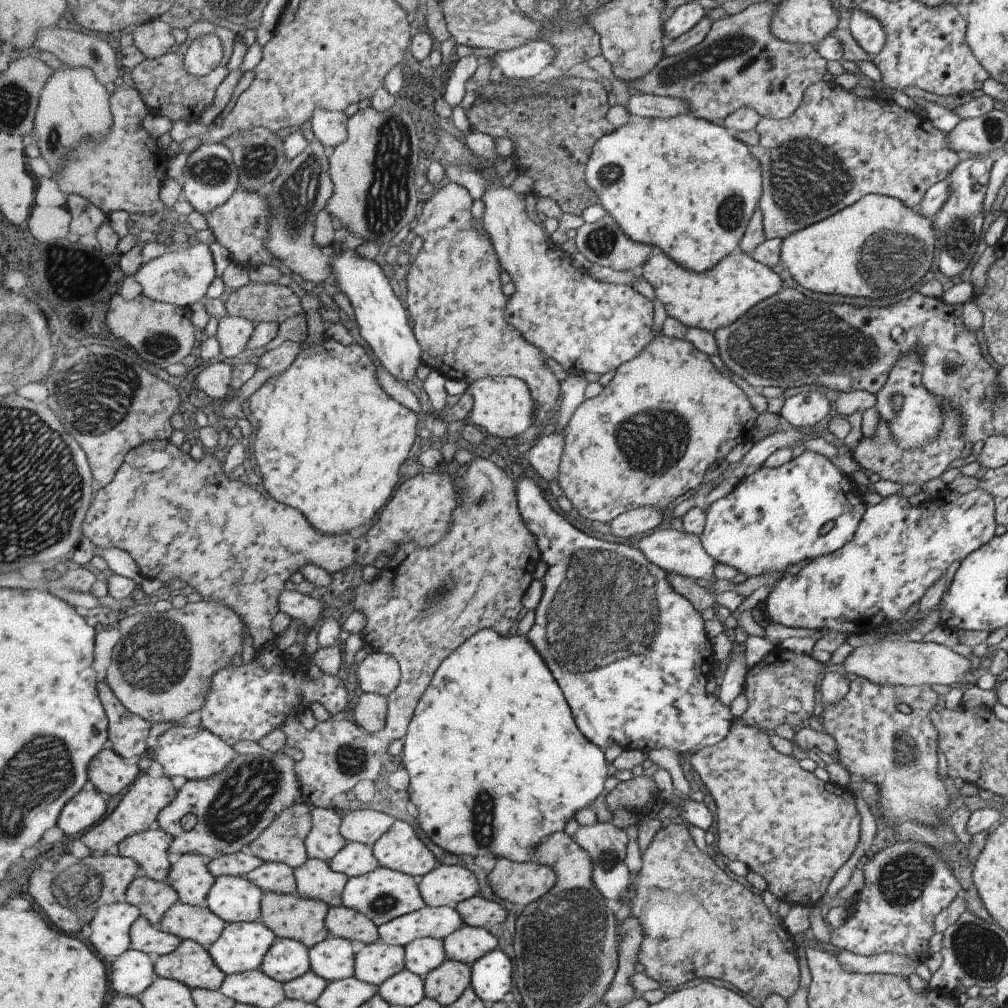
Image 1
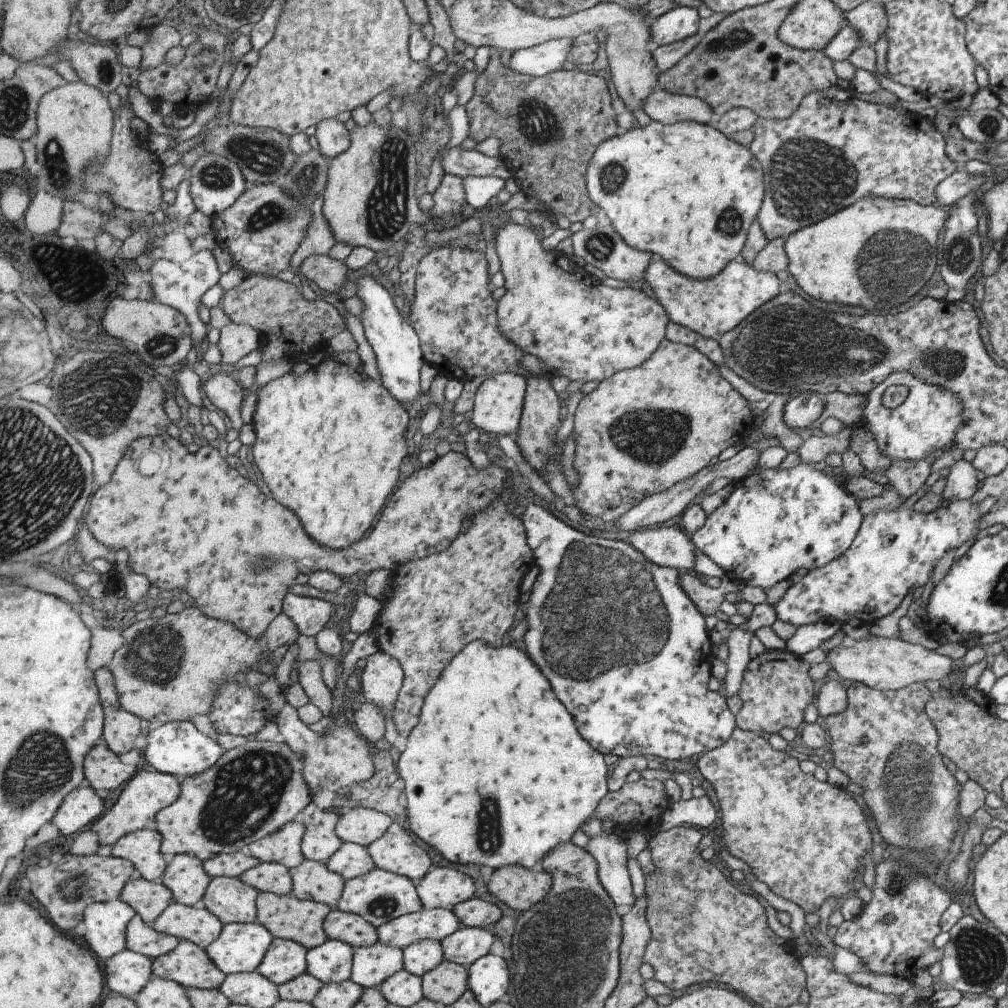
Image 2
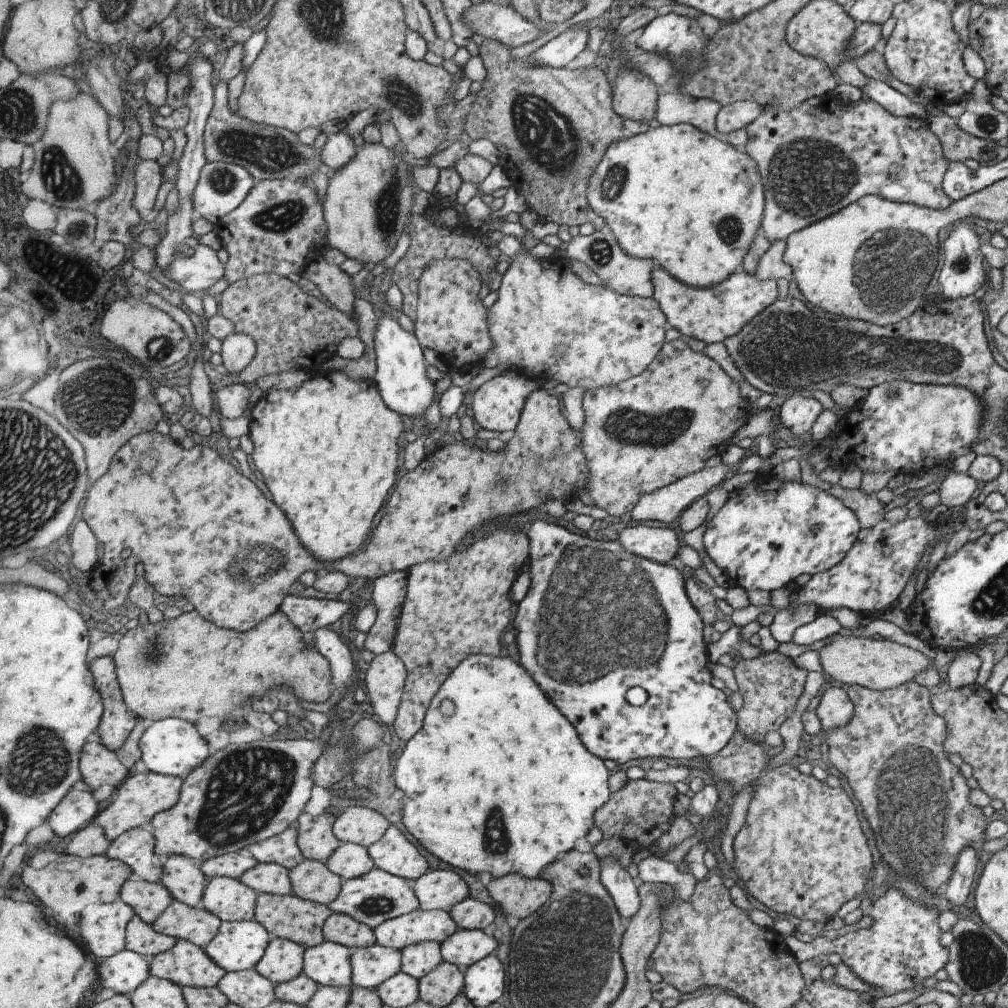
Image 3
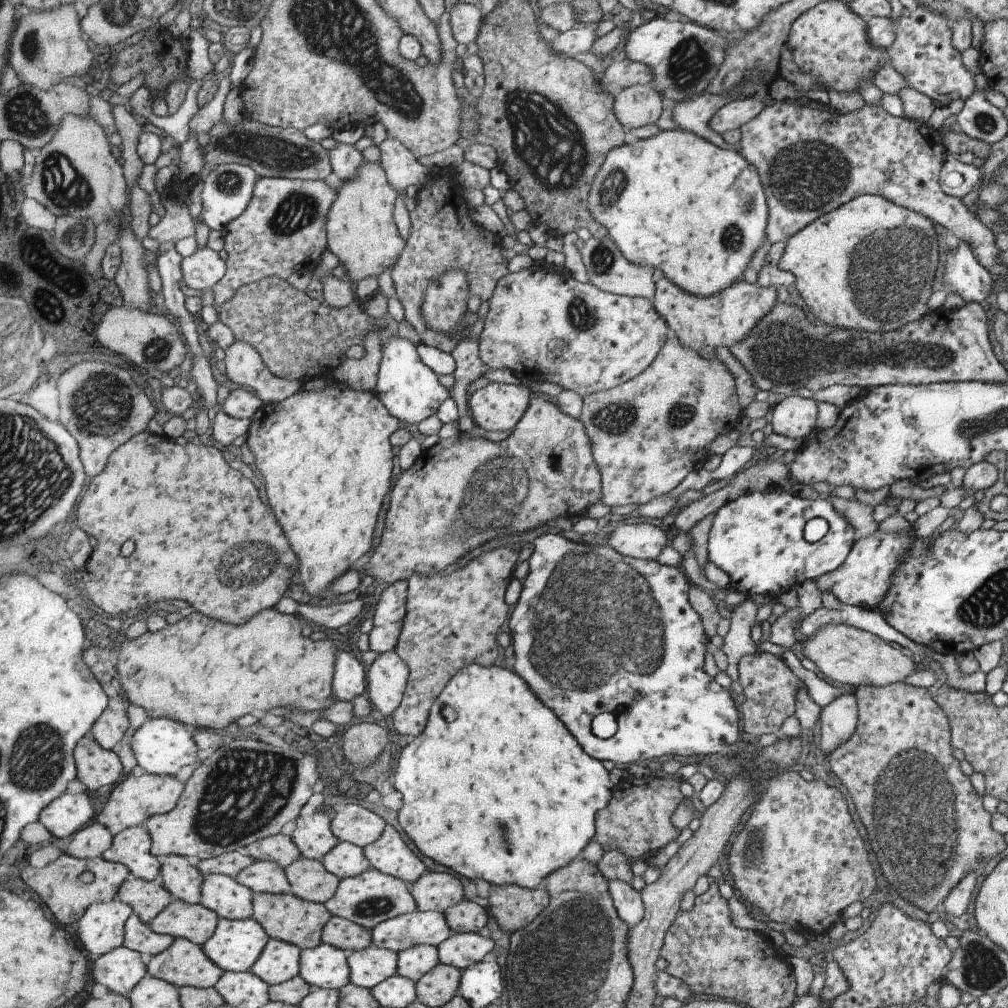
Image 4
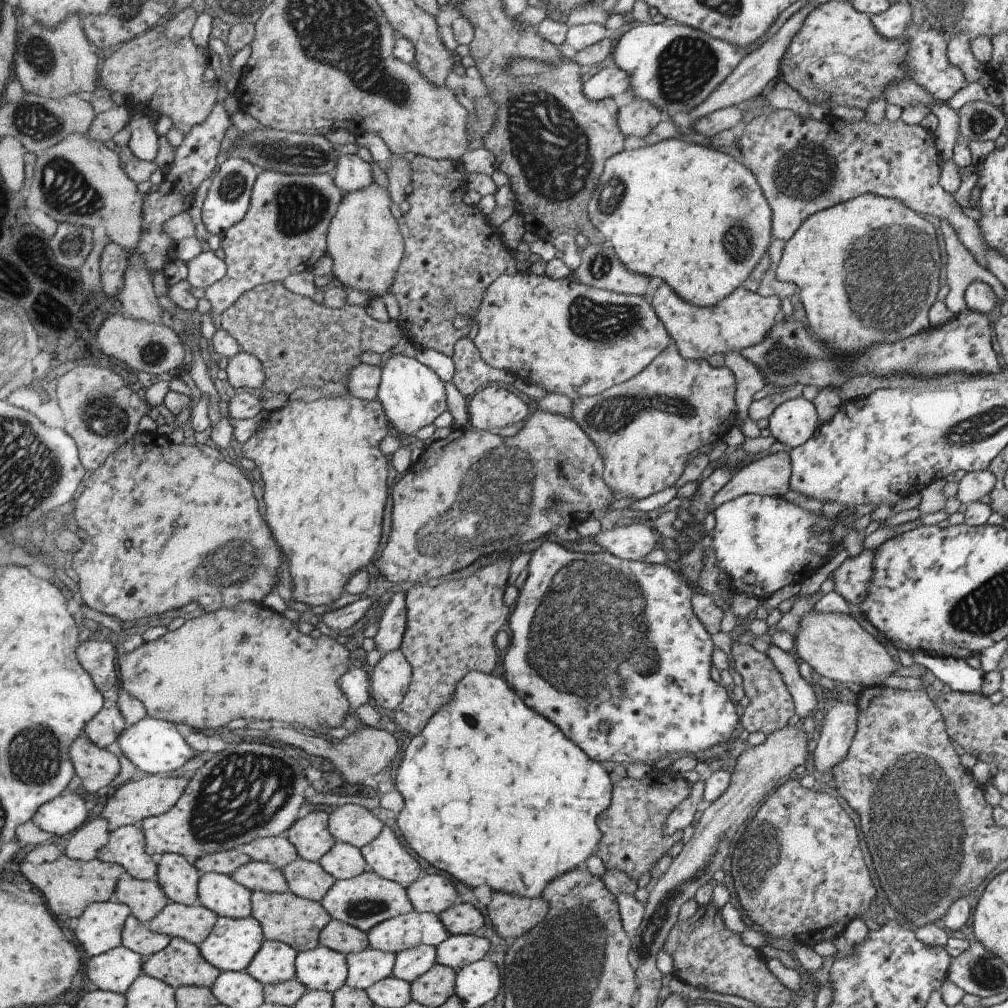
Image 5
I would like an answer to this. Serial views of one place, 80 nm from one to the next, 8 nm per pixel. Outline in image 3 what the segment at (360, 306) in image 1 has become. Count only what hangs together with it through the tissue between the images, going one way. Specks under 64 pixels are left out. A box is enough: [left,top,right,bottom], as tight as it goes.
[373,315,443,417]

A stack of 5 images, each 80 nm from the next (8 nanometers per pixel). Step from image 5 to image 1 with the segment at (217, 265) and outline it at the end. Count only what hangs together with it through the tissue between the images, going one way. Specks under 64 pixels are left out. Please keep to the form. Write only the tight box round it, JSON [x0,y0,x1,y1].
[134,240,217,307]

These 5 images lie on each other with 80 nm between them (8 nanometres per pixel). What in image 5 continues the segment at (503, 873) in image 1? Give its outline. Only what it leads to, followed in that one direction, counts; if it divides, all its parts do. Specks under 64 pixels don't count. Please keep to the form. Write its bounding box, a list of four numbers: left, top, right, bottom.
[486,894,550,942]

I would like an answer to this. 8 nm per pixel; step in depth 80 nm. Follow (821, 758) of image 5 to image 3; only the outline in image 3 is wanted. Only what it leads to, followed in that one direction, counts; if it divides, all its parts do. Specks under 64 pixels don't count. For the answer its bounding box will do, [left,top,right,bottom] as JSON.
[814,686,853,734]

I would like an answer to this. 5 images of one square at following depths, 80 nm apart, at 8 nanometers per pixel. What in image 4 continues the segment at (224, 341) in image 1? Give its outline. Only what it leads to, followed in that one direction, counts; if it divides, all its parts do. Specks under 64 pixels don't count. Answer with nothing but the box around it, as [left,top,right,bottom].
[225,340,304,404]

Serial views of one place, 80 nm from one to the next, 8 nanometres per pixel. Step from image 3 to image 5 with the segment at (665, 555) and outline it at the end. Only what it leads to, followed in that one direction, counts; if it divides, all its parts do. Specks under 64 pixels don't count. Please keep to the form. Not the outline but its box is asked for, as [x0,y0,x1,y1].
[586,523,661,561]

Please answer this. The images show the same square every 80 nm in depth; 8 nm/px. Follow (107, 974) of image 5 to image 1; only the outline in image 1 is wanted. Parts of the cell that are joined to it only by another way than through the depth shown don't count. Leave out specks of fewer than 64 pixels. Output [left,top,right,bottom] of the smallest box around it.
[112,949,156,997]

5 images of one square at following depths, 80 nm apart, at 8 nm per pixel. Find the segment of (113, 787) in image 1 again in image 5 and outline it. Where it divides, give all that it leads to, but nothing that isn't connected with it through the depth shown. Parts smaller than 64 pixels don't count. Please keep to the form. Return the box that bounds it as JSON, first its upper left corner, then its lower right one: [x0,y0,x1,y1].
[70,734,122,792]

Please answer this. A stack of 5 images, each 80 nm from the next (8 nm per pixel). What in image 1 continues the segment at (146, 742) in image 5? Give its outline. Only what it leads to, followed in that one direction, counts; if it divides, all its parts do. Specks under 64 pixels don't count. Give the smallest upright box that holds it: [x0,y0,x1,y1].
[151,724,238,780]

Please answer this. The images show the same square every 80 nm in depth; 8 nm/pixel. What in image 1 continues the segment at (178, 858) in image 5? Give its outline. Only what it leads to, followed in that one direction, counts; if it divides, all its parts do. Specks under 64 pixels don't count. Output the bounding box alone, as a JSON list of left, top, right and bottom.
[166,853,216,906]

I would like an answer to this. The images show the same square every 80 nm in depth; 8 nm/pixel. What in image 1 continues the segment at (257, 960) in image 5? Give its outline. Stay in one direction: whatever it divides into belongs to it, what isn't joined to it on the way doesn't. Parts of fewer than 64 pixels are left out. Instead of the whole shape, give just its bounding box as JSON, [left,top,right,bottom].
[259,937,312,983]

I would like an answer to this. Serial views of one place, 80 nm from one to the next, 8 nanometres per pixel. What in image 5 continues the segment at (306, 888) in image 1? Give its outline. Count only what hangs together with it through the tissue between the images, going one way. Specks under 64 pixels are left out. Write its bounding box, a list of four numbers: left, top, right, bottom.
[282,856,336,902]

